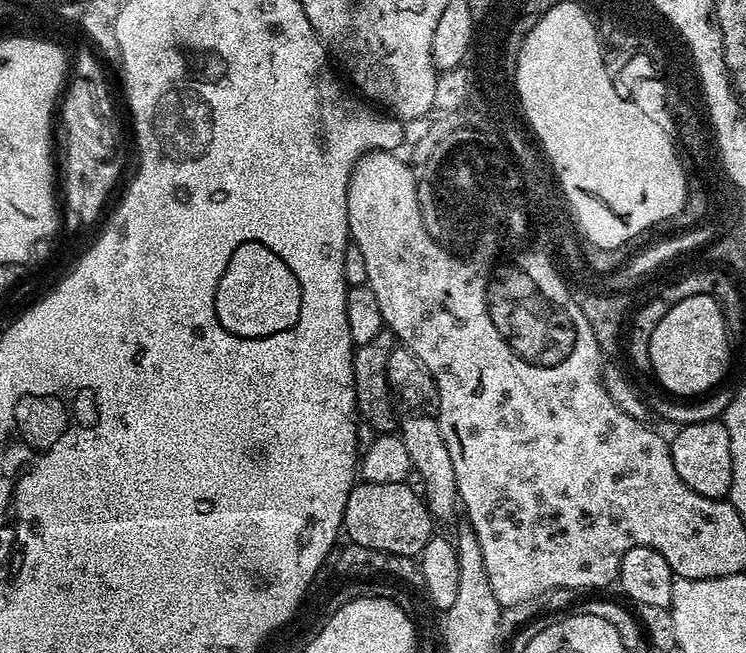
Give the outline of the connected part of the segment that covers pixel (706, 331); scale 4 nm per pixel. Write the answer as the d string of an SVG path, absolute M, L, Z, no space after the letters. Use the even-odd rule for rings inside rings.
M699 293L696 296L676 300L670 308L666 310L666 318L662 318L662 322L658 322L658 326L654 329L654 334L650 334L650 362L652 363L650 369L651 375L656 375L657 382L660 383L666 391L673 392L671 395L676 398L700 398L705 394L711 393L713 389L720 384L718 383L719 380L728 372L728 352L730 353L729 335L728 323L724 318L724 311L721 308L721 302L716 298L716 296L709 293Z

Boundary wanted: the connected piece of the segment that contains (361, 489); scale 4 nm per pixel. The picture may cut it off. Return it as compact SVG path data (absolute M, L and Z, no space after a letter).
M357 482L346 498L344 511L345 537L353 540L357 548L372 548L387 556L419 557L428 539L434 535L434 521L422 496L410 490L405 483L382 482L366 484Z

